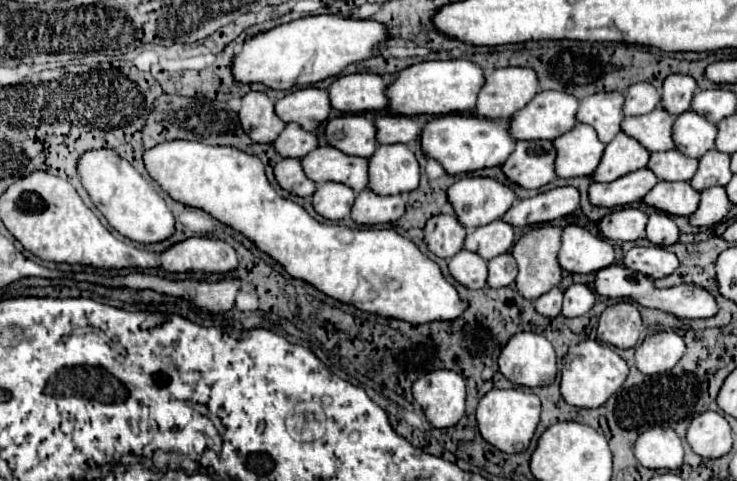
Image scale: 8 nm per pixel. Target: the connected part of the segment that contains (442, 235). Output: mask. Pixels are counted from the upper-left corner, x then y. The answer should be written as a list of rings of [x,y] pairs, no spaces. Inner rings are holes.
[[[439,214],[429,218],[423,232],[429,250],[439,258],[455,256],[463,248],[467,236],[455,214]]]

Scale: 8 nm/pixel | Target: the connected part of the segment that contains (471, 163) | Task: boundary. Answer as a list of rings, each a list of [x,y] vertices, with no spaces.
[[[447,114],[427,122],[421,130],[423,152],[439,160],[447,174],[475,172],[489,166],[501,166],[513,152],[517,140],[509,134],[511,120],[489,120],[479,114]]]

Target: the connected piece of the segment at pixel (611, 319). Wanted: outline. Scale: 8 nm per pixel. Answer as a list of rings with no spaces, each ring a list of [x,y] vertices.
[[[617,302],[599,316],[597,338],[615,348],[633,348],[641,332],[641,314],[631,302]]]

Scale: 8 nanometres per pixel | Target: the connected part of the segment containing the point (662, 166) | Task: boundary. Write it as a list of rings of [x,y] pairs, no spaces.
[[[667,150],[667,152],[653,152],[649,158],[649,168],[655,172],[659,180],[691,180],[697,172],[697,158],[689,158],[681,154],[679,150]]]

